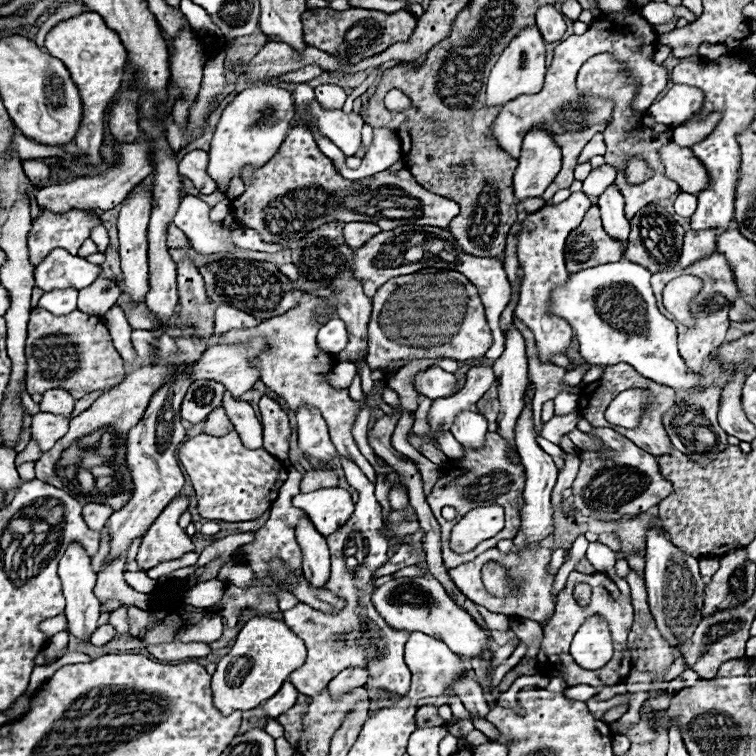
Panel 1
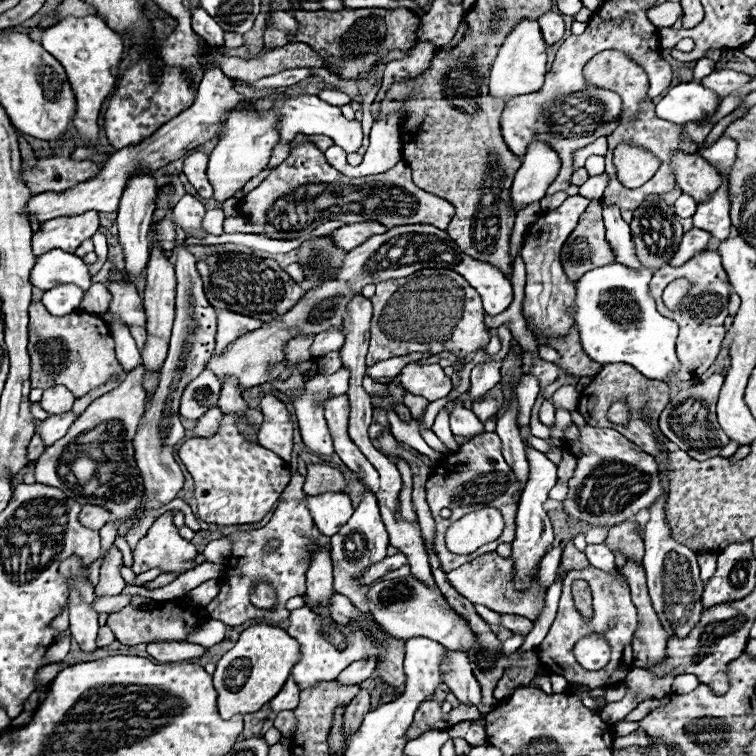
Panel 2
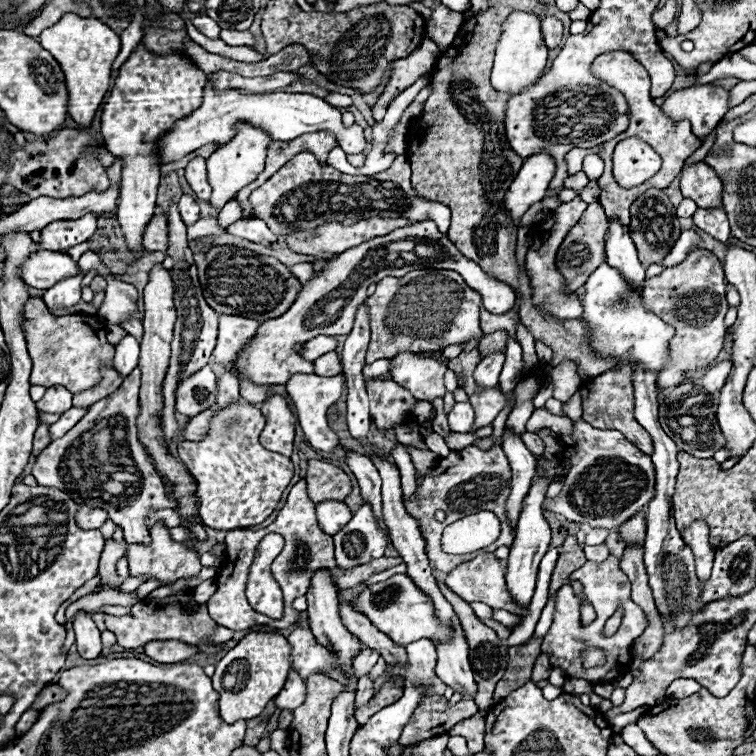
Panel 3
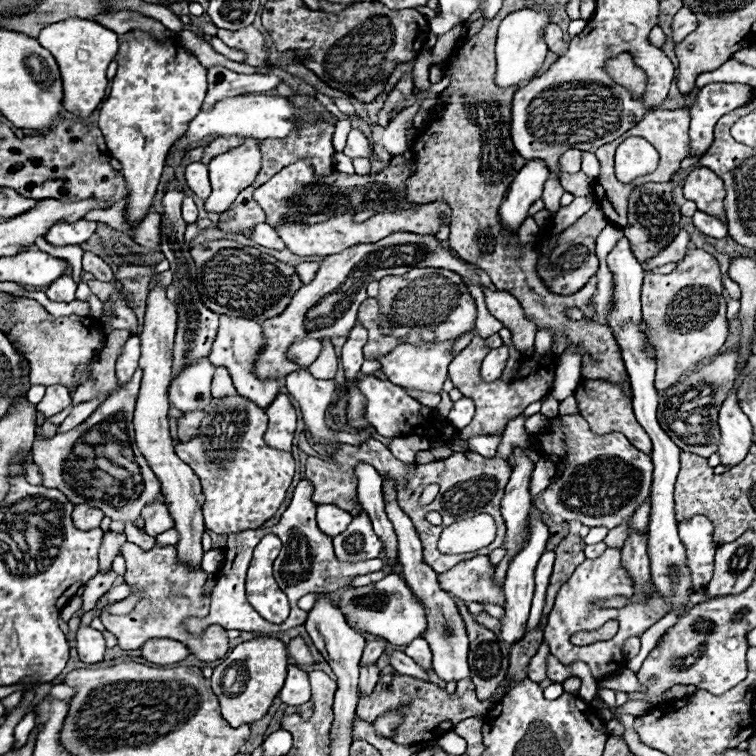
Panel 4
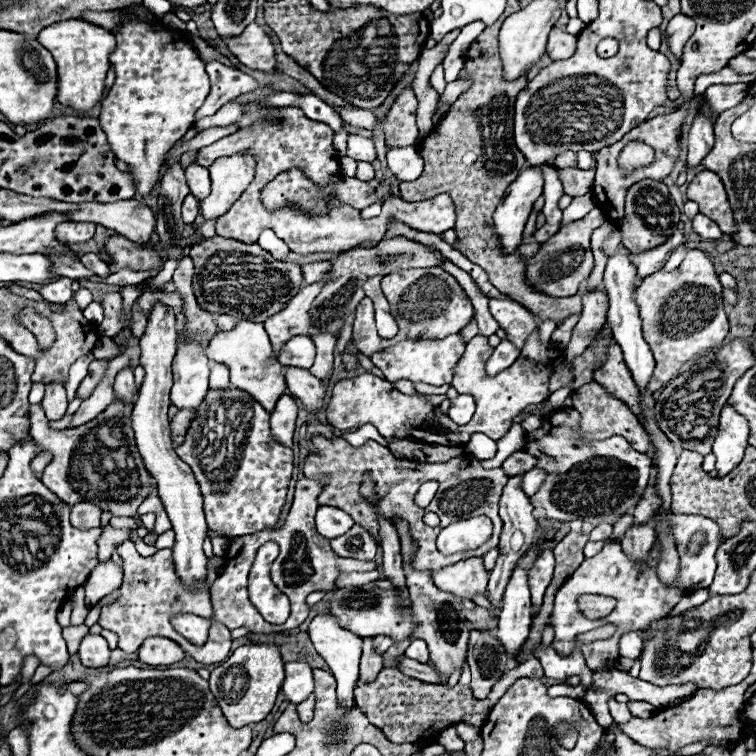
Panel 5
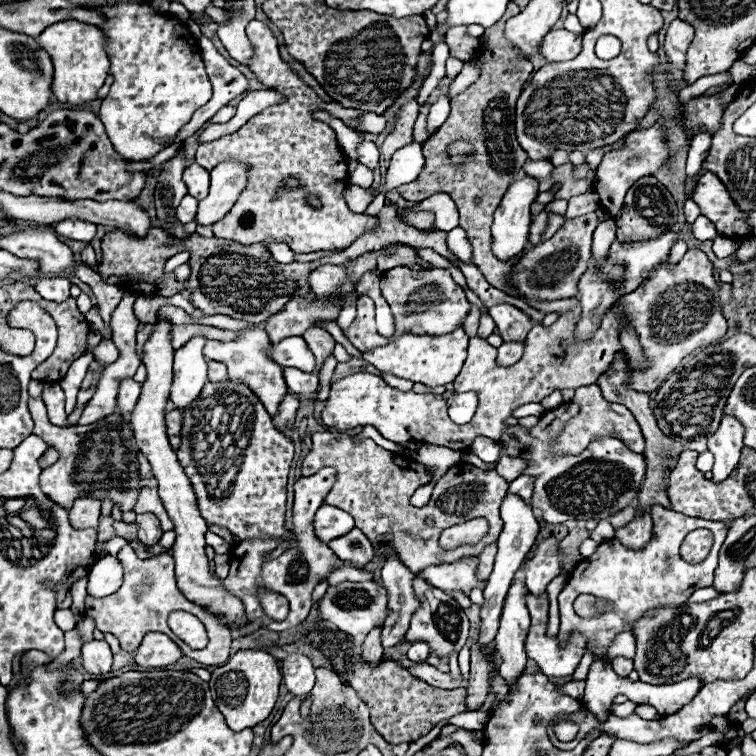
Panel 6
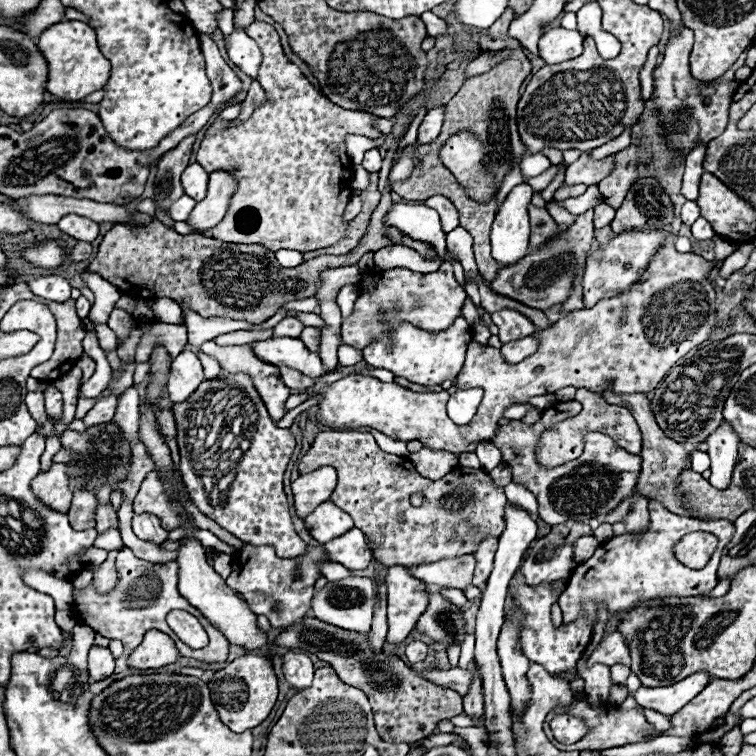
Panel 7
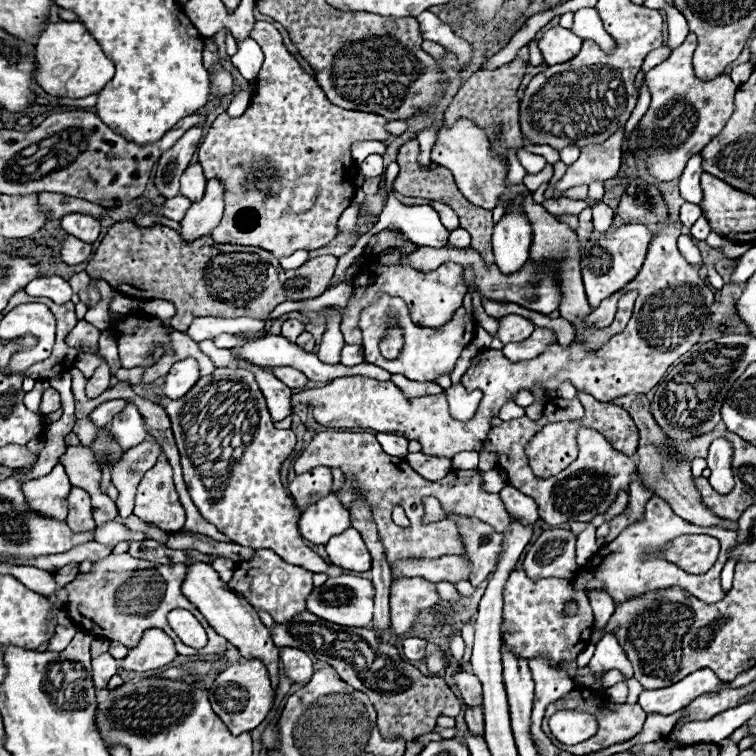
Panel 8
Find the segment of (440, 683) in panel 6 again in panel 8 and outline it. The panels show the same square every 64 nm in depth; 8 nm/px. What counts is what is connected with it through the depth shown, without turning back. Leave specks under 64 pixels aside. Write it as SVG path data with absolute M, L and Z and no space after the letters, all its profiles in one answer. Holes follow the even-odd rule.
M458 670L452 674L452 682L458 686L462 700L468 706L482 704L482 684L470 670Z

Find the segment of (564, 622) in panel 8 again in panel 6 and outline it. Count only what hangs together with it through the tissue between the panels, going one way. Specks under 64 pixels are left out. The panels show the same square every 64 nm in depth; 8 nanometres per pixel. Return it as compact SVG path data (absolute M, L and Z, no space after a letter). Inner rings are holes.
M528 594L526 602L532 616L532 626L526 638L528 658L532 658L548 678L572 676L586 652L586 636L572 634L568 646L562 648L556 638L546 638L548 596L542 594L540 598L532 598L532 594Z

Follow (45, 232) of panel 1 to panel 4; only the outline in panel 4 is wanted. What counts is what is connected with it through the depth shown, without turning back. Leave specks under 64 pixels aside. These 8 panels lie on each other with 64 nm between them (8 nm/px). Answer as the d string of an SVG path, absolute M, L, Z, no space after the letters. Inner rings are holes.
M76 220L72 224L58 222L46 232L46 242L52 246L68 246L68 244L82 244L86 242L96 230L96 222L90 220Z

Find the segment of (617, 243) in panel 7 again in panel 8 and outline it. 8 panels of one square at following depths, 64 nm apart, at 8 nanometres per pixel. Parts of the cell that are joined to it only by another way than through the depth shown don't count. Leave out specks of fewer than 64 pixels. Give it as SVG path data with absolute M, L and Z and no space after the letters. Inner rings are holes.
M624 224L618 230L592 234L592 238L586 242L586 248L582 250L582 278L584 278L588 304L592 308L596 308L600 300L622 290L628 282L632 282L632 278L636 278L636 274L644 264L652 238L654 238L654 230L646 228L644 224Z

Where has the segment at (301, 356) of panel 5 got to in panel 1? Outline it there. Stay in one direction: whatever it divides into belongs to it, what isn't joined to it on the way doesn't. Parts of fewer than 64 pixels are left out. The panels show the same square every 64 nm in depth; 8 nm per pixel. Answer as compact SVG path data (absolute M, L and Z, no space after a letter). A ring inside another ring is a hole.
M334 318L320 328L318 338L322 350L332 350L332 354L338 354L348 346L348 328L344 322L340 322L340 318Z

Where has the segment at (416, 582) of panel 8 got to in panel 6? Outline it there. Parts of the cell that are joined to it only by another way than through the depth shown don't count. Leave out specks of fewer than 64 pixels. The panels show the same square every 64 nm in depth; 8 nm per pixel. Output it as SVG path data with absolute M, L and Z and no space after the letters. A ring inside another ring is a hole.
M390 554L386 558L382 566L382 582L388 588L388 596L390 596L388 600L390 616L388 616L388 624L384 624L380 634L382 648L390 648L404 640L404 634L410 626L410 618L416 606L420 606L412 590L412 578L414 574L400 562L396 554Z

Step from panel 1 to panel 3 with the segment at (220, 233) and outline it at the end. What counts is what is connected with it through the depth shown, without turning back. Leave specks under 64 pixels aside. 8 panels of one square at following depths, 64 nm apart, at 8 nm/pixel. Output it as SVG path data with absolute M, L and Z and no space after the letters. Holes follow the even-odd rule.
M184 194L184 196L180 198L180 202L178 202L178 212L180 212L182 222L184 222L186 226L192 226L194 222L200 220L200 206L198 206L196 200L194 200L192 196L188 196L188 194Z

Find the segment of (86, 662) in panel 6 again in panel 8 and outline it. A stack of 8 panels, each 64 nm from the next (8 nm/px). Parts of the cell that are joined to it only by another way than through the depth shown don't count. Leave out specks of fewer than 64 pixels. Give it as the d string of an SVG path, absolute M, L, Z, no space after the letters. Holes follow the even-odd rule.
M104 652L104 654L96 656L96 658L92 658L92 680L94 680L94 686L98 690L104 690L106 682L116 674L116 670L118 670L118 664L110 656L110 652Z

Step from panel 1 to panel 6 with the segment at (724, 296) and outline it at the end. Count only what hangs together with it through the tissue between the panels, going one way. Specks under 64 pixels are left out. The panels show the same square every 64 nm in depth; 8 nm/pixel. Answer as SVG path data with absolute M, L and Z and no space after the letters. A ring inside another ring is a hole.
M688 250L686 256L676 264L660 264L652 274L630 294L624 296L624 308L632 326L636 326L638 338L648 356L644 372L634 370L628 364L632 376L632 388L654 392L666 382L680 362L696 350L716 344L726 334L726 318L718 302L720 286L714 278L714 266L708 256L700 250Z

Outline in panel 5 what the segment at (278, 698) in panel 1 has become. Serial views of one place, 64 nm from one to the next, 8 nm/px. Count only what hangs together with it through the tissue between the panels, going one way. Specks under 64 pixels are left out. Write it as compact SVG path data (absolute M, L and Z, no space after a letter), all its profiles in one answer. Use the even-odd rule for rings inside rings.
M298 660L298 662L286 662L284 670L286 670L286 678L282 684L282 692L286 700L290 704L304 702L314 690L312 668L304 660Z

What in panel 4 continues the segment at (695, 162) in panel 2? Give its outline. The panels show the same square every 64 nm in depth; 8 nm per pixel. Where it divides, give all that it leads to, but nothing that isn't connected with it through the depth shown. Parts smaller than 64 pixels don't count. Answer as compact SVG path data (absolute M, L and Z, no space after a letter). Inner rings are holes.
M696 168L684 178L684 198L696 202L698 210L724 218L724 184L708 168Z

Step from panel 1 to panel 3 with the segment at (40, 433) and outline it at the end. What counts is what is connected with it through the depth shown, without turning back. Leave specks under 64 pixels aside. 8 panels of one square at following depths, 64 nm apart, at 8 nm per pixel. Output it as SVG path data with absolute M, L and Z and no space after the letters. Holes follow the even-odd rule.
M72 408L68 412L64 412L54 424L50 424L50 438L56 440L56 438L62 438L80 418L82 414L86 414L88 408Z

